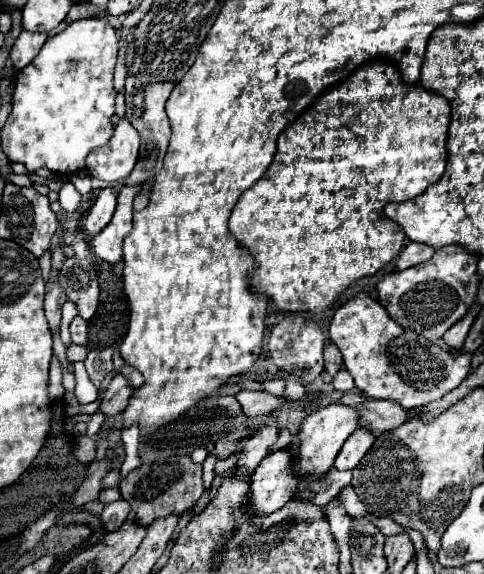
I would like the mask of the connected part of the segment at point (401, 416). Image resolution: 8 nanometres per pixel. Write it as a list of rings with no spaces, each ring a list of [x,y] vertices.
[[[355,392],[341,394],[339,400],[345,404],[359,406],[359,412],[361,412],[359,426],[371,432],[379,432],[379,434],[389,432],[401,426],[403,422],[407,422],[409,412],[403,406],[399,406],[399,402],[393,402],[393,400],[371,400],[369,396],[355,394]]]

